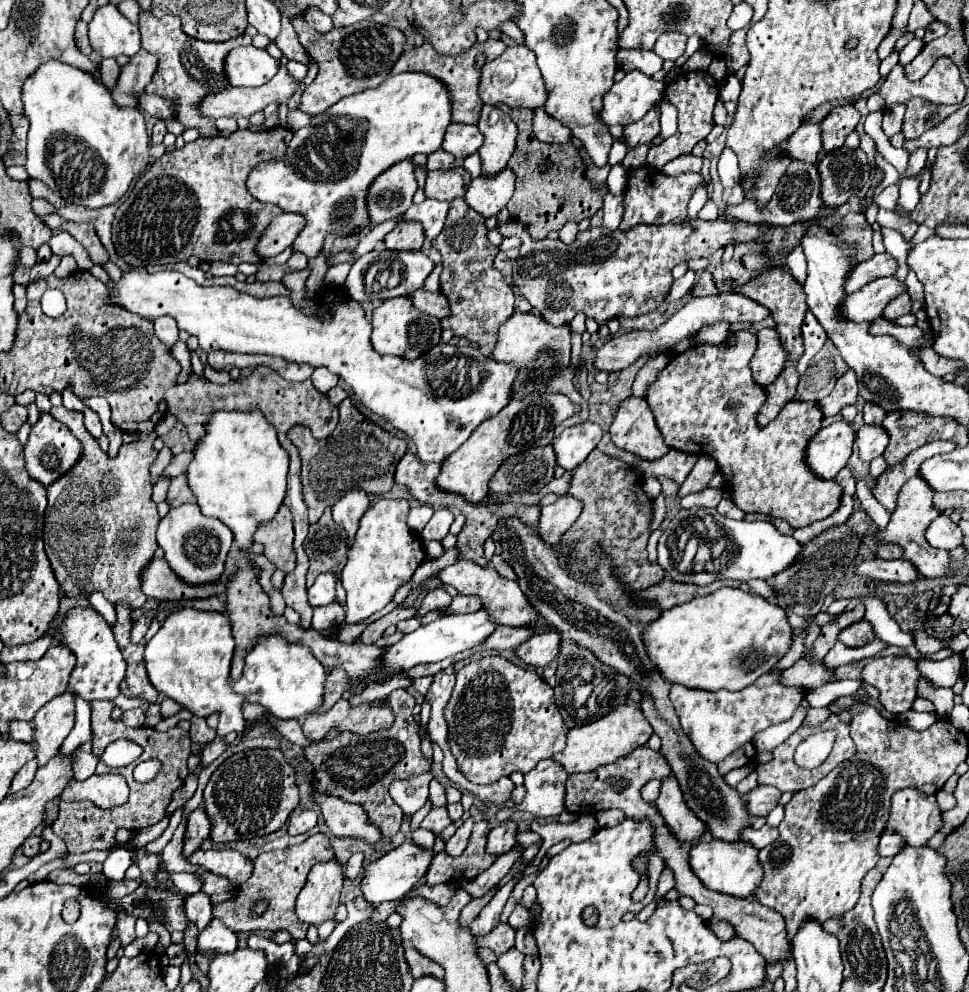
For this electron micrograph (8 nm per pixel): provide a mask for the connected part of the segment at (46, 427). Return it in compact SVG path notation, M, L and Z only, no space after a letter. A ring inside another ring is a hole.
M41 413L39 421L31 427L27 445L25 445L25 463L27 463L27 471L33 479L41 481L43 485L53 483L61 473L67 473L73 465L73 461L77 461L77 457L81 455L81 445L79 439L57 419L53 419L51 413Z

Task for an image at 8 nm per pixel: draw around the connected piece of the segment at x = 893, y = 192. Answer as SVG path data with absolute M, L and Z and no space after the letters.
M889 185L885 189L879 191L879 195L875 195L875 201L879 203L879 207L891 211L891 213L897 213L895 207L897 207L897 199L899 199L899 187L897 185Z

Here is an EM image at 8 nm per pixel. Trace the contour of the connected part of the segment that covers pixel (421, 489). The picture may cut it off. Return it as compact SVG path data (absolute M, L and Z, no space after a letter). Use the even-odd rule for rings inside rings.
M405 453L403 459L397 465L395 471L395 483L403 483L413 491L413 497L421 503L429 505L429 483L435 483L437 479L437 465L423 465L419 459L411 453ZM417 461L417 467L415 467Z

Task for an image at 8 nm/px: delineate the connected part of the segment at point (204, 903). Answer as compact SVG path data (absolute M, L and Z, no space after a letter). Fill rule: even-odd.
M195 893L195 895L185 897L187 919L191 923L195 923L199 927L199 931L203 931L211 923L211 919L213 919L211 909L213 909L213 905L211 905L209 897L205 897L205 893Z

